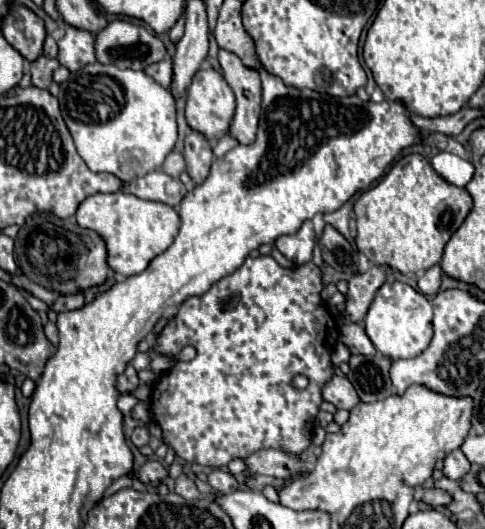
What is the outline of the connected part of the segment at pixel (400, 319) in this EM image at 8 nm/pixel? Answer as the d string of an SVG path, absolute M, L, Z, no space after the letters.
M385 282L377 290L369 306L369 312L365 316L365 332L381 354L393 360L415 358L431 342L431 336L433 336L431 316L433 316L431 302L421 292L413 290L409 284L403 284L403 282Z

